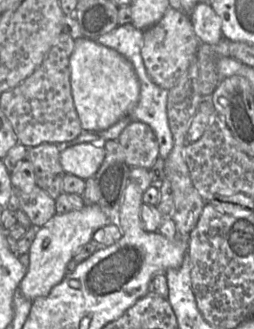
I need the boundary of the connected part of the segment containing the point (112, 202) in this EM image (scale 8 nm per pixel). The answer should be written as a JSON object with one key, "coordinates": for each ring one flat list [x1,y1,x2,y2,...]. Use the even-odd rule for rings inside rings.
{"coordinates":[[117,140,104,144,105,157,98,171,85,180,85,190,81,195,85,205,98,205,111,220,118,223,118,216,124,192,130,181,130,166]]}

